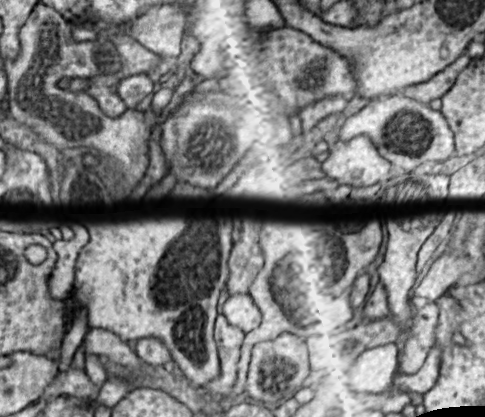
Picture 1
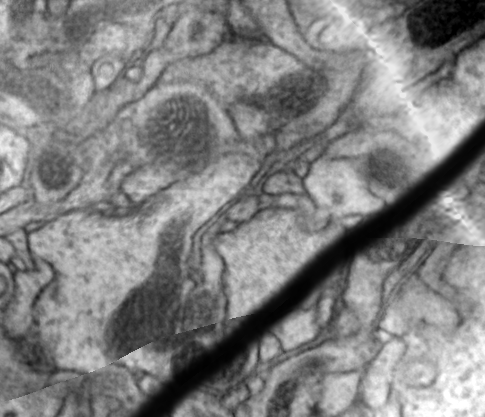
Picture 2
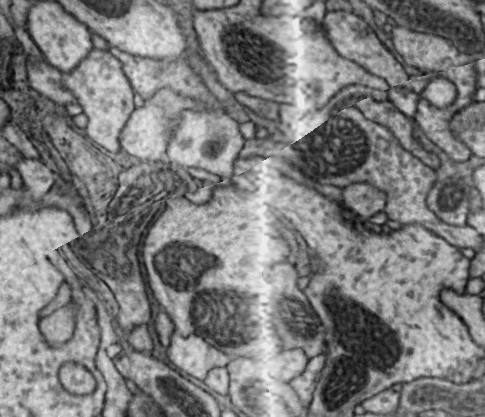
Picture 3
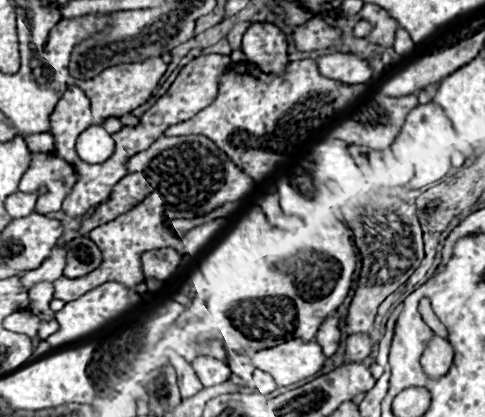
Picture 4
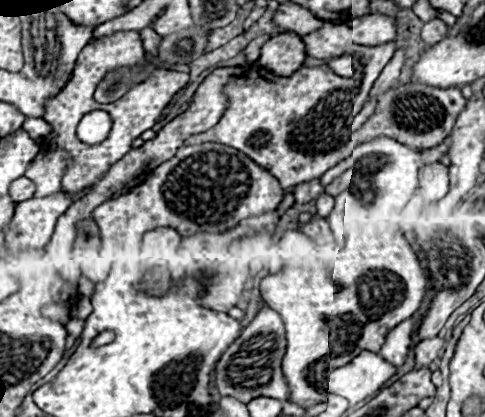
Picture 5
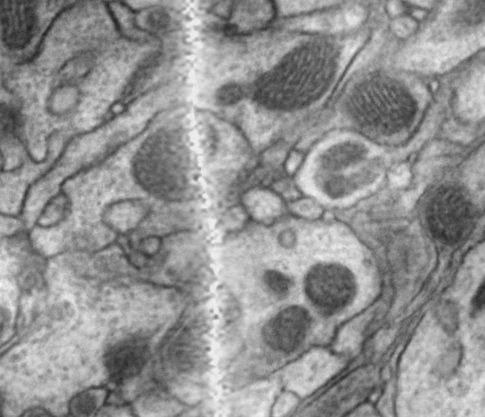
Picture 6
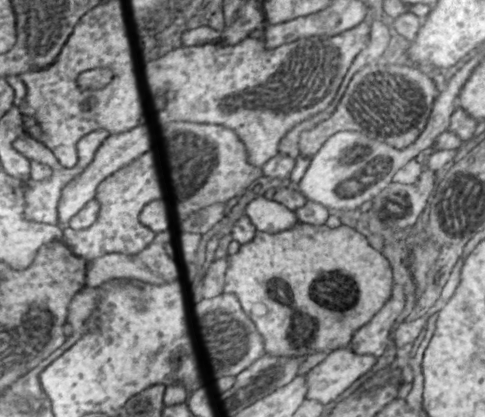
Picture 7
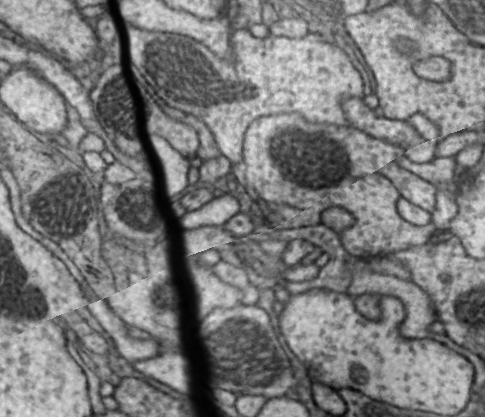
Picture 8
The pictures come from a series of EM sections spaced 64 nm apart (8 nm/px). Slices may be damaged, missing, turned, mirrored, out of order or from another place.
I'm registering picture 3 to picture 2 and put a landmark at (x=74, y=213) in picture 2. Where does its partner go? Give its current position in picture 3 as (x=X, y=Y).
(x=427, y=234)

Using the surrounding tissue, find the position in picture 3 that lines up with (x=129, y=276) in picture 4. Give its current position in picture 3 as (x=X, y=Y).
(x=401, y=216)

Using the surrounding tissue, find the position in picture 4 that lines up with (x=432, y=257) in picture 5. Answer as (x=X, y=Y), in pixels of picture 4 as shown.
(x=370, y=242)

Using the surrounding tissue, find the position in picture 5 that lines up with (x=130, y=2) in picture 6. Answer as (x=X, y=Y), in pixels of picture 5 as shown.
(x=159, y=30)

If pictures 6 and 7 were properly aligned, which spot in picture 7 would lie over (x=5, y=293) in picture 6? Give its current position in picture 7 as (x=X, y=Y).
(x=49, y=301)

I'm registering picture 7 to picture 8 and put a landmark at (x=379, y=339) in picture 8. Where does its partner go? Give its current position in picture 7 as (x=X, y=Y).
(x=127, y=337)

